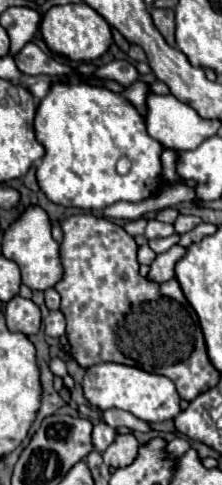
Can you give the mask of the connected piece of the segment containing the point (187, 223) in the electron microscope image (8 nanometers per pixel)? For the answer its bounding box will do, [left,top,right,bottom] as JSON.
[173,214,201,234]

